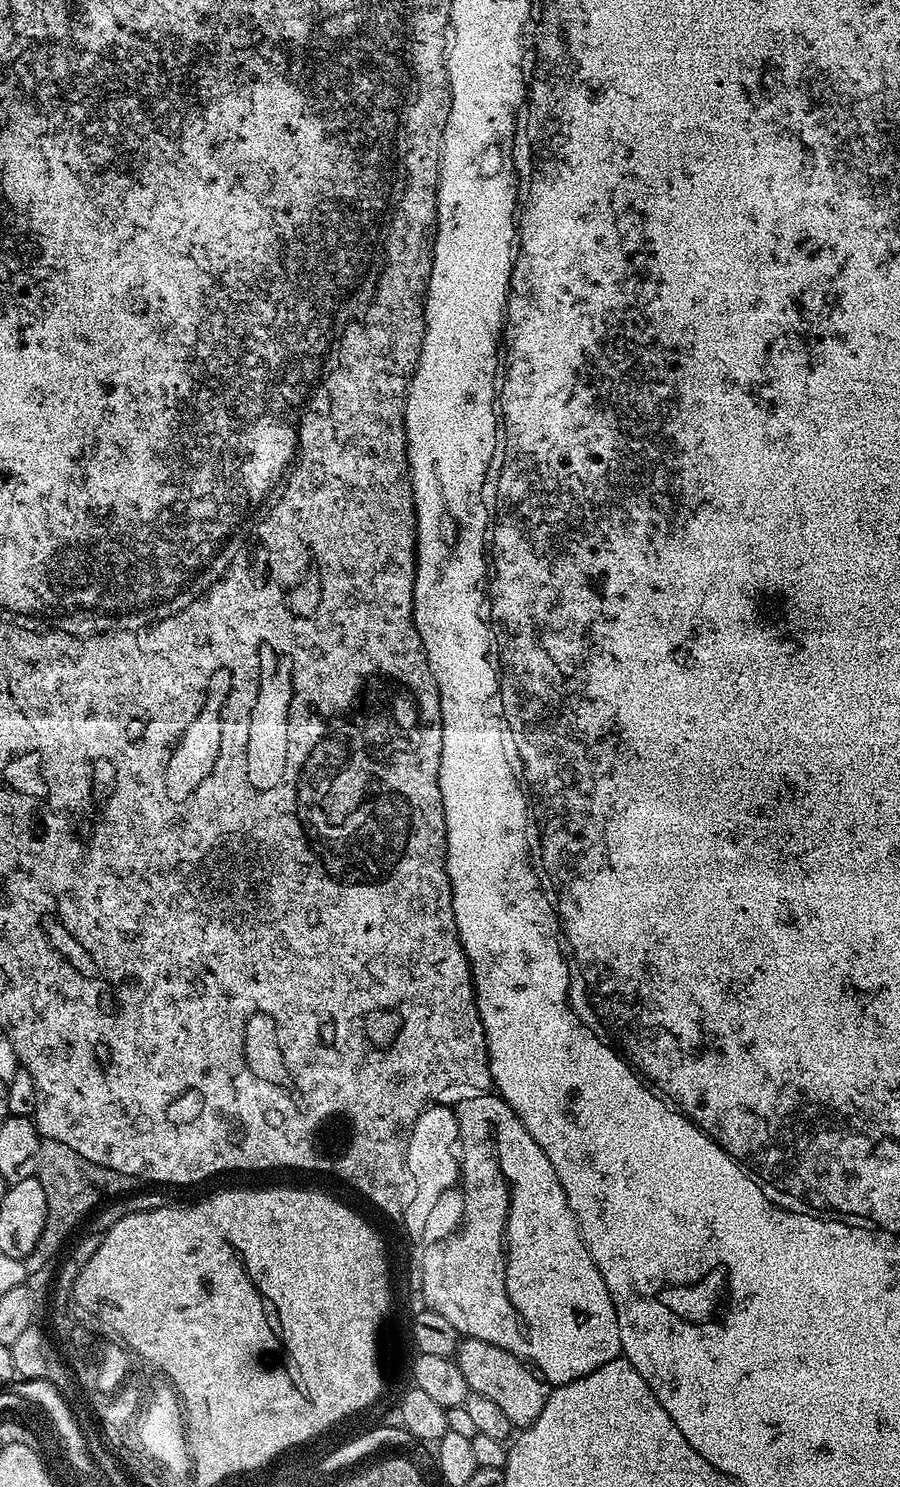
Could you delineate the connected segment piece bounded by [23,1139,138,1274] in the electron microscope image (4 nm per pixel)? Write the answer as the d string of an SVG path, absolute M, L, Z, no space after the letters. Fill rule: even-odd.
M46 1139L40 1141L40 1149L36 1155L35 1177L42 1182L42 1190L46 1193L48 1213L46 1226L42 1230L42 1238L38 1238L38 1246L34 1246L34 1250L30 1250L30 1254L23 1260L28 1274L42 1271L59 1254L64 1239L68 1235L71 1237L77 1231L76 1223L80 1219L83 1221L89 1213L99 1209L109 1198L127 1197L128 1191L138 1184L137 1177L122 1174L118 1170L110 1170L106 1166L98 1166L98 1162L90 1162L74 1154L74 1150L66 1146L66 1142ZM107 1196L112 1197L107 1198Z

